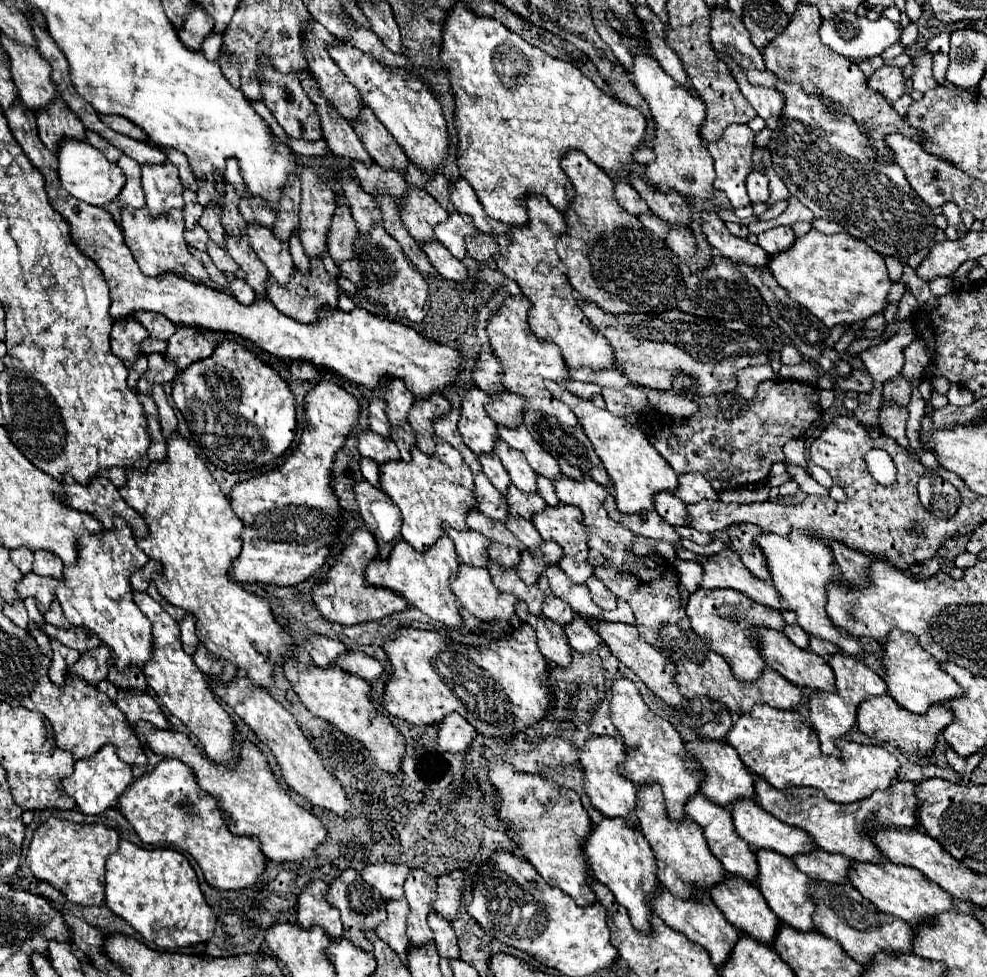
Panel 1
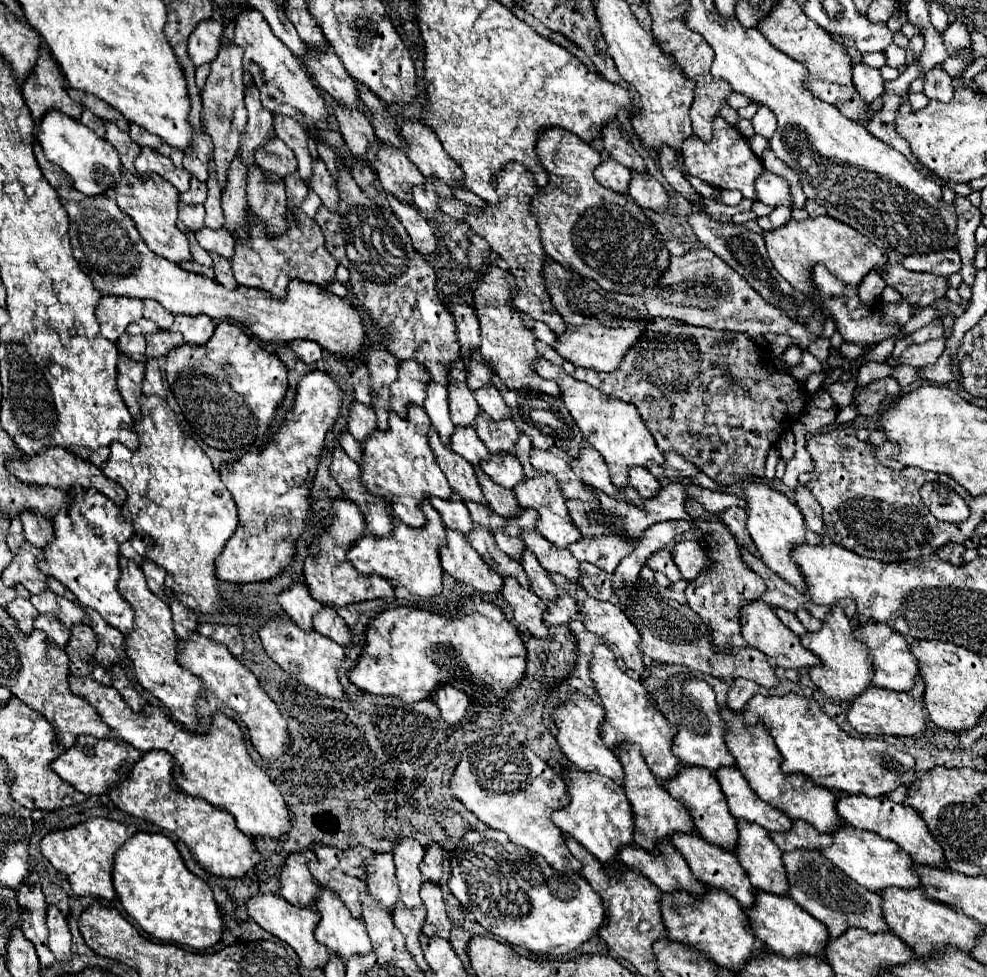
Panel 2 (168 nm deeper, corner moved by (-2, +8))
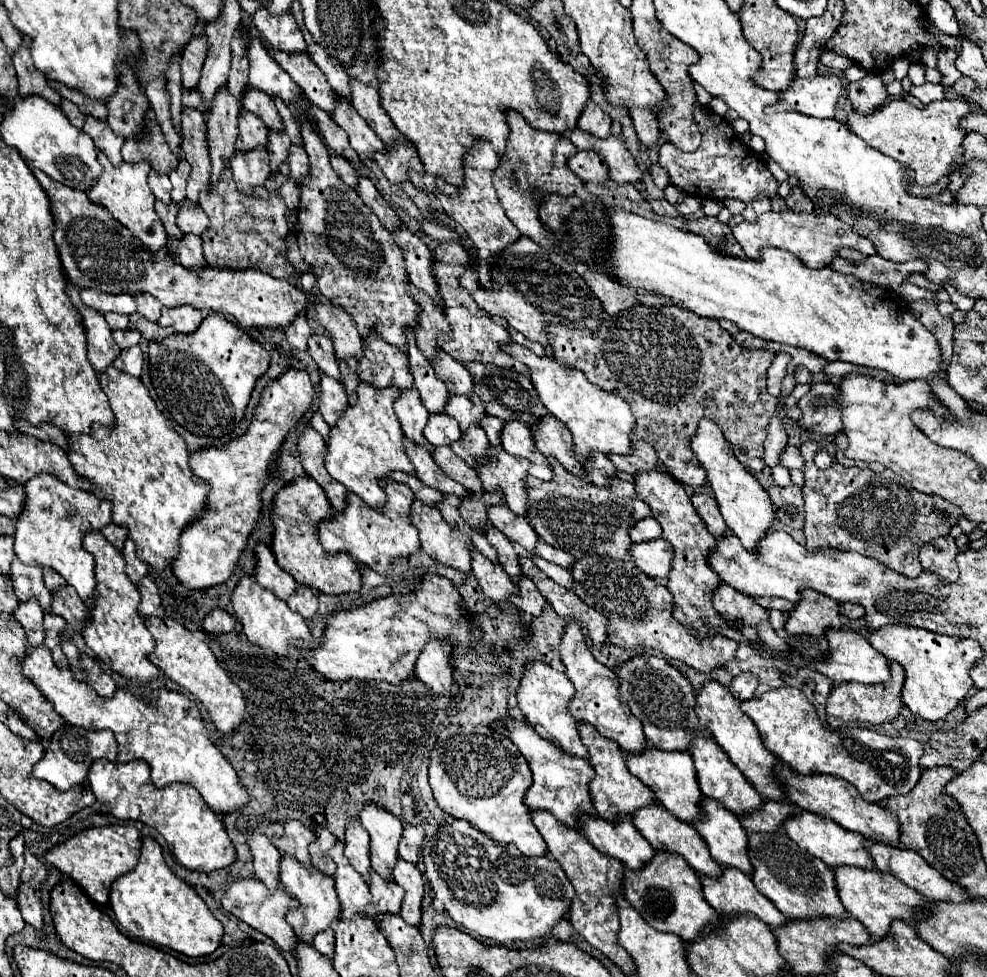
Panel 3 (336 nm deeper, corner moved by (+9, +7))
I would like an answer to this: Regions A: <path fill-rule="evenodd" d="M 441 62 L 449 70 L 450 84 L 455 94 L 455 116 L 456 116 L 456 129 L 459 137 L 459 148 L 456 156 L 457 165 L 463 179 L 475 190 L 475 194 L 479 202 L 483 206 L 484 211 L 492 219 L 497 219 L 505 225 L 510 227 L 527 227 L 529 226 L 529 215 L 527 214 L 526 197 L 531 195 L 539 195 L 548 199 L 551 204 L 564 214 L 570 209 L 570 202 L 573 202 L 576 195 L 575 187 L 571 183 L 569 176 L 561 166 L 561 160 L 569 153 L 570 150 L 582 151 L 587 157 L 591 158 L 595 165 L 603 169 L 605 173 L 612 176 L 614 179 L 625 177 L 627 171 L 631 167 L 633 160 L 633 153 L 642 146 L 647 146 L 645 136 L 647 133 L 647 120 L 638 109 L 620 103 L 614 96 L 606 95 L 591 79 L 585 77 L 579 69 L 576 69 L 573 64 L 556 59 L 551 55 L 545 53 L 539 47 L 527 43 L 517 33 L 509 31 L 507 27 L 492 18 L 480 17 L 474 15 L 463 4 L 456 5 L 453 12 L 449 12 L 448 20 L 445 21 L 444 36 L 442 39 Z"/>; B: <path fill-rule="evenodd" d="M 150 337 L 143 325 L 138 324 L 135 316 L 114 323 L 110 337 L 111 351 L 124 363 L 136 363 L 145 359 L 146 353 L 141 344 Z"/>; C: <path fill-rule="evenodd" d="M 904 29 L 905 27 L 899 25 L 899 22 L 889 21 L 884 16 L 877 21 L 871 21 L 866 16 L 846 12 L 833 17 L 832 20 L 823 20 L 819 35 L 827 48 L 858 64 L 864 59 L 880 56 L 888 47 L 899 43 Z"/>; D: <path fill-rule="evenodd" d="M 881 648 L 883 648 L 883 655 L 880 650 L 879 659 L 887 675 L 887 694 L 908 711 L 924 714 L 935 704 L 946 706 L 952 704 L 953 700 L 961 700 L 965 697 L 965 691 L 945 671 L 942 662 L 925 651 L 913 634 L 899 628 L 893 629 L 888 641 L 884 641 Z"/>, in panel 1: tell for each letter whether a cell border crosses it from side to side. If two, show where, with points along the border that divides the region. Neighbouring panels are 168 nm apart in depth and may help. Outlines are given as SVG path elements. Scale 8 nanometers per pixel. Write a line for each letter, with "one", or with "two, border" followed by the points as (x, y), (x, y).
A: one
B: one
C: one
D: one

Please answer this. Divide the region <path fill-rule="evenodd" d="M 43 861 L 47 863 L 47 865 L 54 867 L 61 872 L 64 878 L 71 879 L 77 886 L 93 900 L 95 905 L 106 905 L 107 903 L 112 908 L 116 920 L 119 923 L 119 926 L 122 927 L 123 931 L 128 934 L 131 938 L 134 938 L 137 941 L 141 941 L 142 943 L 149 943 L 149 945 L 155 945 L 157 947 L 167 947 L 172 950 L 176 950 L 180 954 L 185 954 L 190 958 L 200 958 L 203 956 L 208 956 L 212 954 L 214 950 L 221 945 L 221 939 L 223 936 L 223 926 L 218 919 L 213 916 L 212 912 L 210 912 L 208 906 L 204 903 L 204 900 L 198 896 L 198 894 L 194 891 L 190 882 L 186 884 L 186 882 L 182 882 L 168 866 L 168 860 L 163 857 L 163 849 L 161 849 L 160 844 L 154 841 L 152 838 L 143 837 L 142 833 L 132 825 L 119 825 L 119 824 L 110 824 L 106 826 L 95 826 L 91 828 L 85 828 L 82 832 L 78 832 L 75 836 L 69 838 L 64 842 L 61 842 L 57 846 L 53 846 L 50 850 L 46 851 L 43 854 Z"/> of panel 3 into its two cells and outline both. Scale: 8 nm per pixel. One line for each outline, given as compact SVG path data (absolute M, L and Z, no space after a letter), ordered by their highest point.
M110 824L85 828L75 836L53 846L43 854L43 861L71 879L93 900L95 905L109 903L110 885L121 874L136 867L141 849L142 833L132 825Z
M141 837L136 867L110 885L109 906L123 931L131 938L157 947L167 947L190 958L212 954L221 945L223 926L213 916L190 882L182 882L168 866L163 849L152 838Z

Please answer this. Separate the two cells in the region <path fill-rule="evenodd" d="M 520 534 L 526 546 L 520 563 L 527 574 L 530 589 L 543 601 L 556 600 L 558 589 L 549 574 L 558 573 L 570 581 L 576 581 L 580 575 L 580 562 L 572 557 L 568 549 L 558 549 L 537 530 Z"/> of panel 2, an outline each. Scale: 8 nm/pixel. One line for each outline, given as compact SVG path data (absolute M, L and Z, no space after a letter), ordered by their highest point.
M537 530L525 531L520 534L526 549L530 549L534 553L541 567L549 574L558 573L570 581L576 581L579 578L580 562L572 557L572 553L568 549L558 549L541 536Z
M524 549L520 563L525 574L527 574L527 580L530 583L530 589L536 593L537 597L543 599L543 601L554 601L558 595L557 586L551 579L547 570L544 570L536 559L534 553L530 549Z

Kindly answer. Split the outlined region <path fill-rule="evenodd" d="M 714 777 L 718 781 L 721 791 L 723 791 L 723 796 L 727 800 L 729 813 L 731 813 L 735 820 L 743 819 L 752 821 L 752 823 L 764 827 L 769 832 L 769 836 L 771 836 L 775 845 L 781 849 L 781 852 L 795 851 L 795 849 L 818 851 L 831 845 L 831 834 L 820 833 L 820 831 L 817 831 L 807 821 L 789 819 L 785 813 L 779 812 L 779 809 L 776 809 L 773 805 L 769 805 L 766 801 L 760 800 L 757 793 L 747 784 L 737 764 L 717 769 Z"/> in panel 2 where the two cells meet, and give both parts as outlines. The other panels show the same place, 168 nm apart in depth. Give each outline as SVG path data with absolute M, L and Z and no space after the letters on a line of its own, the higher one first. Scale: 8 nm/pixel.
M737 764L717 769L714 777L727 800L729 813L735 820L752 821L764 827L767 832L783 832L791 828L792 819L773 805L760 800L757 793L747 784Z
M792 820L791 828L783 832L769 832L771 839L781 852L805 849L808 851L822 850L831 845L829 833L820 833L814 826L803 820Z

